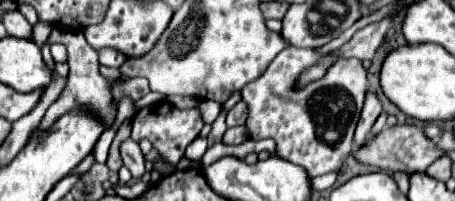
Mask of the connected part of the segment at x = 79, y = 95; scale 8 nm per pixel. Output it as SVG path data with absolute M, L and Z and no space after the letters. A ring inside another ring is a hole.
M54 27L52 35L48 37L48 43L64 43L68 47L68 53L70 53L70 59L74 57L74 61L68 61L70 65L76 63L74 67L74 73L68 75L68 87L62 91L60 99L46 111L42 123L38 125L38 129L32 133L36 135L40 129L48 129L60 115L68 113L74 105L88 105L92 107L92 111L106 123L106 127L112 125L114 121L114 115L116 115L116 105L114 105L114 99L112 99L112 93L110 93L110 81L104 79L100 73L98 73L98 55L92 47L88 47L86 39L84 39L84 33L80 29L64 29L64 27Z

